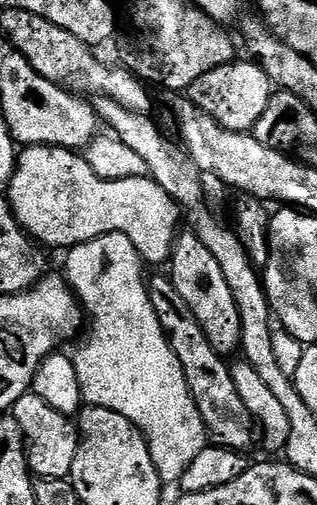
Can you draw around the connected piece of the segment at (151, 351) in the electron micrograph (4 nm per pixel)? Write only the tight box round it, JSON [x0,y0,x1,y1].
[65,232,209,485]

